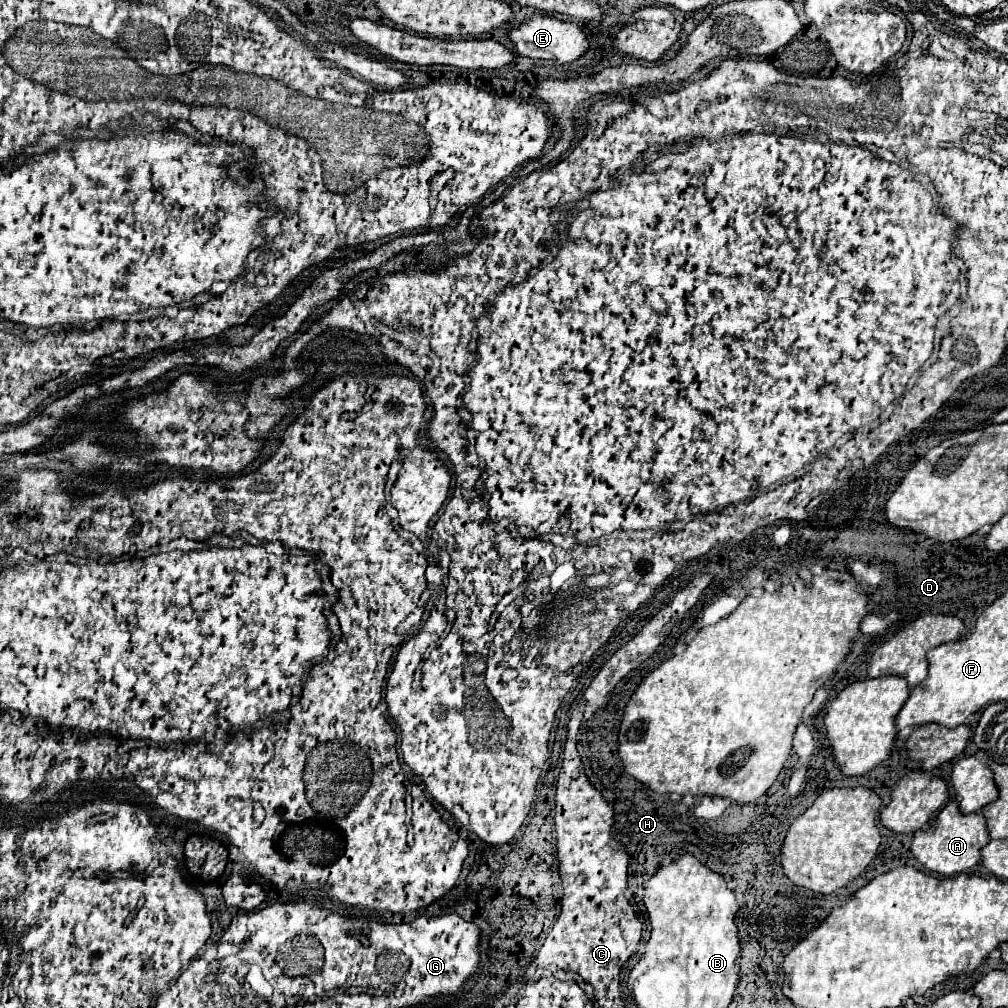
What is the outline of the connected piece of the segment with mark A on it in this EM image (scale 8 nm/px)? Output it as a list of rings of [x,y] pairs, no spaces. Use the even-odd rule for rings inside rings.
[[[950,801],[936,817],[934,825],[930,825],[928,831],[916,831],[914,841],[912,841],[912,855],[916,857],[918,863],[922,863],[928,871],[940,873],[944,877],[954,877],[958,873],[964,873],[972,869],[980,861],[980,851],[982,847],[990,841],[988,829],[986,829],[986,819],[982,813],[972,813],[964,815],[958,809],[956,801]]]

